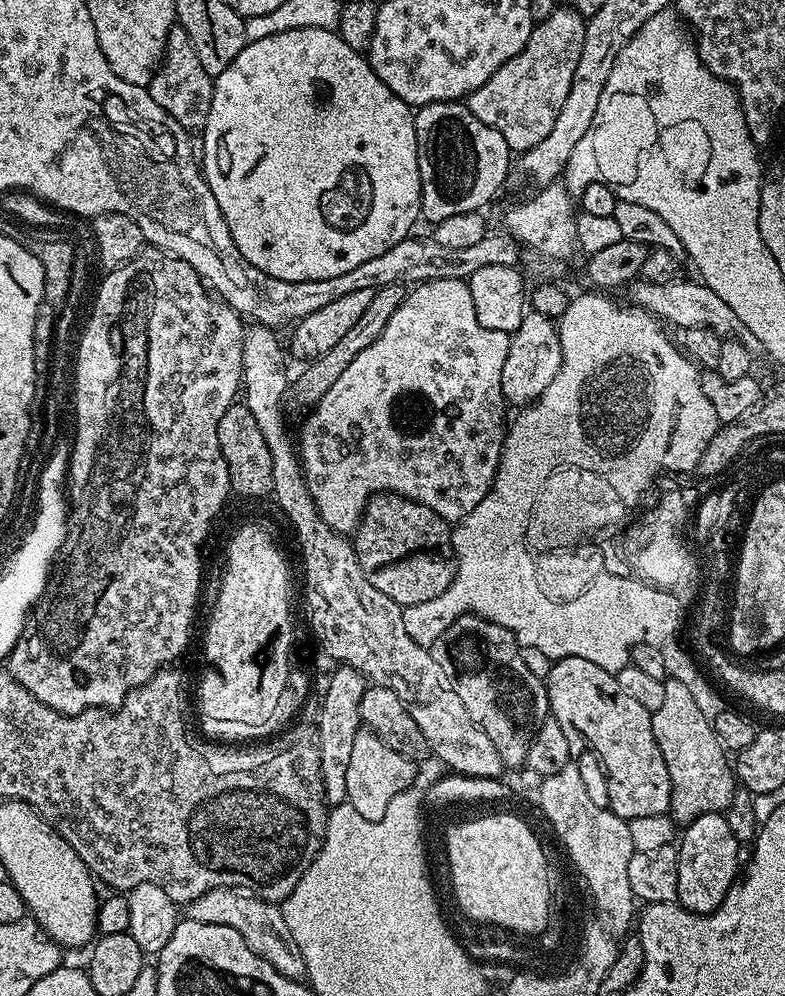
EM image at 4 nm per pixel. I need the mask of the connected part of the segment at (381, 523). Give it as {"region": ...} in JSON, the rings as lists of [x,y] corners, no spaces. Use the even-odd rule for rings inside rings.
{"region":[[[381,492],[370,497],[354,533],[354,547],[362,574],[370,586],[382,590],[386,598],[401,606],[438,598],[456,573],[449,521],[434,514],[430,506],[422,506],[396,492]]]}

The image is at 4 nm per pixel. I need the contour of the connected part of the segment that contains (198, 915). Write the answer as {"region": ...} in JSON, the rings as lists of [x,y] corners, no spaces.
{"region":[[[215,888],[186,905],[186,916],[194,922],[230,926],[230,930],[238,930],[246,946],[250,946],[254,954],[270,962],[270,966],[274,966],[278,974],[291,980],[305,979],[306,958],[302,958],[302,950],[298,950],[294,938],[290,935],[290,929],[286,927],[286,918],[282,918],[279,903],[263,900],[261,896],[254,896],[238,888]]]}

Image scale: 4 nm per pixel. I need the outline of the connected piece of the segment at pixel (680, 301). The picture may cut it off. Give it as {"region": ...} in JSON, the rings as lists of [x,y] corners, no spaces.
{"region":[[[637,278],[627,285],[626,293],[628,292],[629,298],[632,299],[629,301],[635,307],[644,308],[669,325],[671,325],[670,323],[677,324],[677,329],[680,330],[709,328],[722,338],[732,338],[744,332],[742,322],[738,322],[734,310],[730,310],[730,306],[726,306],[726,302],[722,302],[722,298],[718,298],[718,294],[714,294],[714,290],[710,290],[705,284],[697,282],[695,279],[693,279],[694,281],[682,279],[675,278],[668,282],[657,283]]]}

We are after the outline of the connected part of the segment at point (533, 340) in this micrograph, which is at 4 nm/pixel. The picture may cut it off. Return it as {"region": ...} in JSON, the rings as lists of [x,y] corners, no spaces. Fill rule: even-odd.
{"region":[[[527,311],[523,318],[522,322],[519,323],[519,326],[516,331],[512,332],[510,334],[511,342],[510,342],[510,350],[507,352],[507,358],[505,361],[505,365],[502,366],[502,392],[505,401],[511,405],[516,404],[518,405],[518,408],[529,405],[530,403],[533,403],[537,397],[539,397],[542,393],[545,392],[546,388],[554,380],[554,378],[557,376],[557,374],[560,372],[561,368],[561,340],[560,340],[560,333],[559,333],[559,327],[555,324],[555,321],[550,320],[546,318],[545,315],[538,314],[534,311]]]}

